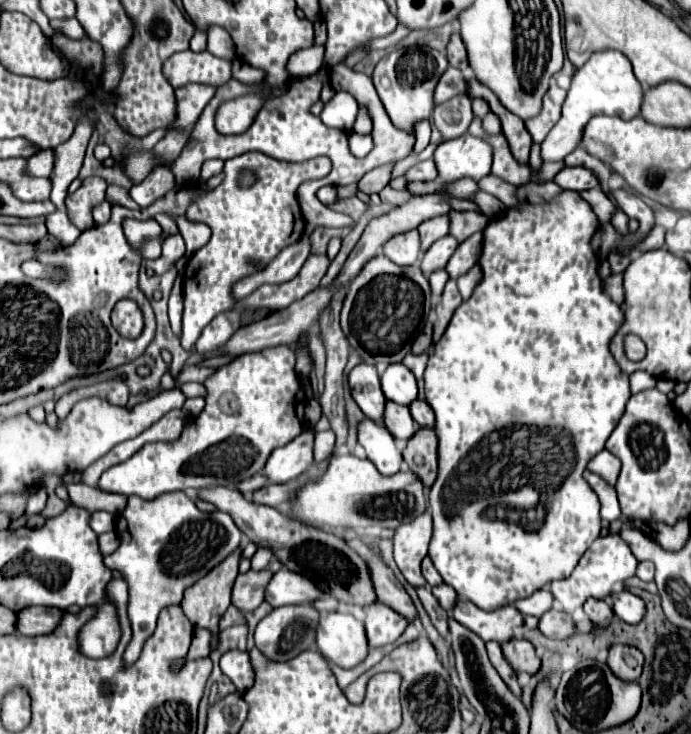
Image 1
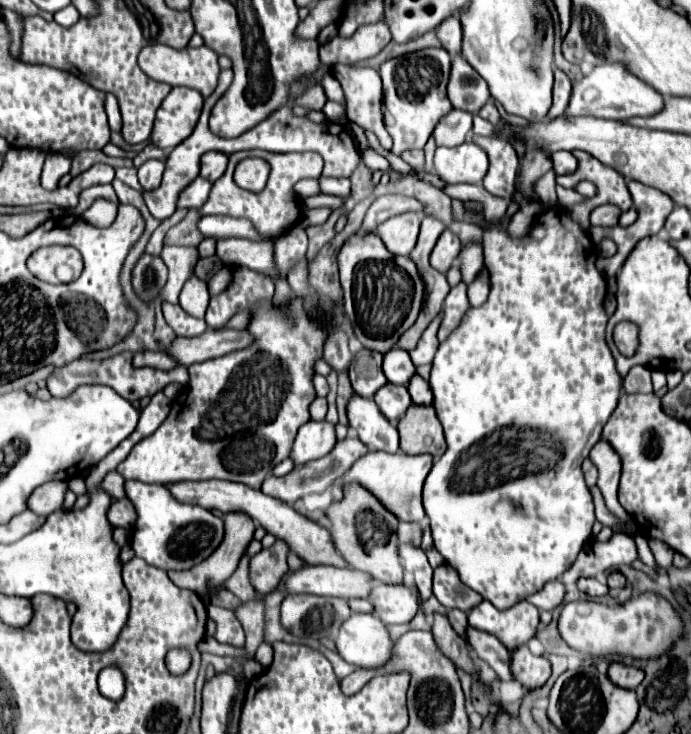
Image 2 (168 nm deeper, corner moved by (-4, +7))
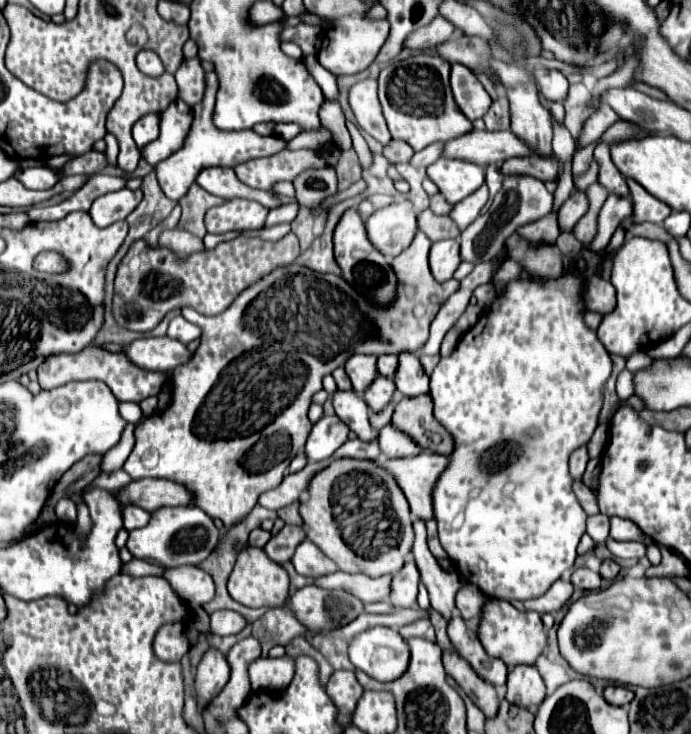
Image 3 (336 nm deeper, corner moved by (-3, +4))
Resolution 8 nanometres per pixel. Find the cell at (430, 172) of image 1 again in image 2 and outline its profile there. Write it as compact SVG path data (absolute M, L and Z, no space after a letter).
M410 150L402 154L402 160L408 162L412 168L422 168L424 166L424 150Z

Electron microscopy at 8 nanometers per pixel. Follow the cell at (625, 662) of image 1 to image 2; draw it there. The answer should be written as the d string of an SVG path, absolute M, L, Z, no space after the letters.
M612 662L612 664L610 664L610 670L608 670L608 676L610 676L610 680L612 680L616 686L636 688L636 686L642 682L644 672L642 672L642 668L628 666L628 664L624 664L624 662Z

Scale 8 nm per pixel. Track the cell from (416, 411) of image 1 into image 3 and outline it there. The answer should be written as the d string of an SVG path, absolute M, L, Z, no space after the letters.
M403 351L403 355L399 355L399 367L393 381L395 387L407 397L429 393L429 375L423 371L423 365L415 353Z

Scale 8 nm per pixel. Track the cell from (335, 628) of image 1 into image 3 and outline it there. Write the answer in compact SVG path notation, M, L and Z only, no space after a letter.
M373 627L349 643L351 663L377 681L395 681L409 663L407 641L391 627Z

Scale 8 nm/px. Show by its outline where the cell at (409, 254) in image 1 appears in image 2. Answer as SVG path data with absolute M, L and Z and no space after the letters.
M406 212L382 222L376 228L376 234L382 238L382 242L394 256L410 256L412 248L416 246L418 228L420 216L416 212Z

